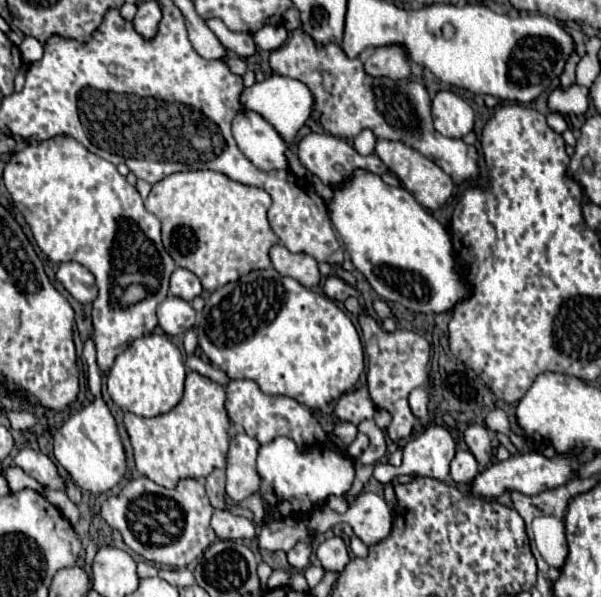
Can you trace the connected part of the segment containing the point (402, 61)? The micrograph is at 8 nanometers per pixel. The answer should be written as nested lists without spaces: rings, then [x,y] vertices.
[[[401,46],[377,48],[365,60],[365,72],[369,76],[387,76],[391,80],[403,80],[409,76],[409,60]]]

